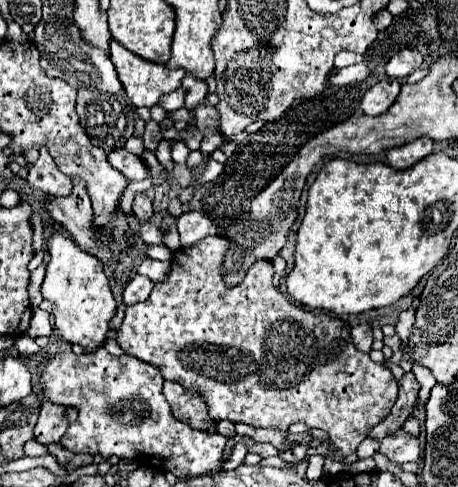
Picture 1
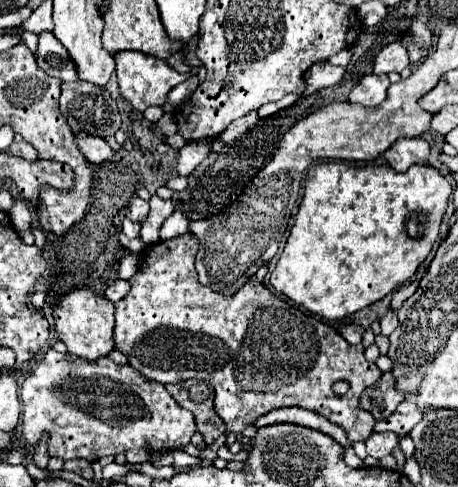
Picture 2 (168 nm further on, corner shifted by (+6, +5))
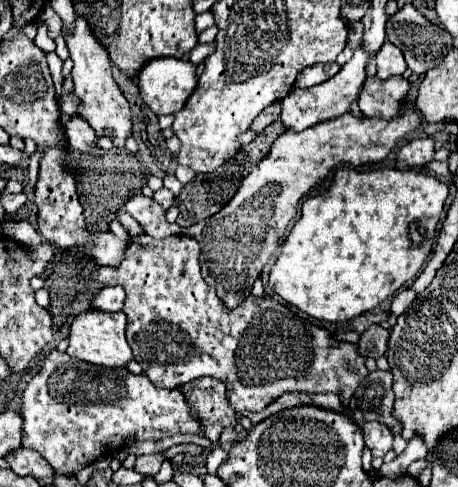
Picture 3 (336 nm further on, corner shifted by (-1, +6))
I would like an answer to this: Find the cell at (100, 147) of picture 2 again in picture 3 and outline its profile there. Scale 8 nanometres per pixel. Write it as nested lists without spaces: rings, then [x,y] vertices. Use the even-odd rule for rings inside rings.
[[[79,115],[67,119],[63,123],[63,129],[65,129],[65,135],[67,135],[67,141],[73,149],[79,149],[79,151],[87,151],[89,147],[95,145],[97,137],[95,137],[95,131],[87,125],[87,121],[83,121]]]

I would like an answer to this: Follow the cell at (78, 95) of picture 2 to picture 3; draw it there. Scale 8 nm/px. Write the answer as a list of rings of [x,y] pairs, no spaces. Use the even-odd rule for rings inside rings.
[[[67,77],[63,83],[63,95],[61,95],[61,111],[67,117],[77,115],[77,107],[79,107],[79,99],[73,93],[73,79]]]

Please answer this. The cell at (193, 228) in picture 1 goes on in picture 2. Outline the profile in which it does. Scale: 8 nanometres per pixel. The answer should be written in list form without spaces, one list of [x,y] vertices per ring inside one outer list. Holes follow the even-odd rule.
[[[174,212],[172,216],[166,218],[166,222],[160,228],[160,240],[170,240],[170,238],[178,238],[182,234],[188,232],[190,226],[190,218],[186,218],[184,212]]]

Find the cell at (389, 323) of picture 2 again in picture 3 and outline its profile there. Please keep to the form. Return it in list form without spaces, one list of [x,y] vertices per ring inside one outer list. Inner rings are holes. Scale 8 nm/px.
[[[411,287],[403,289],[403,291],[393,299],[393,303],[391,303],[391,313],[393,313],[393,315],[401,315],[401,313],[415,301],[415,297],[417,297],[417,293],[415,293]]]

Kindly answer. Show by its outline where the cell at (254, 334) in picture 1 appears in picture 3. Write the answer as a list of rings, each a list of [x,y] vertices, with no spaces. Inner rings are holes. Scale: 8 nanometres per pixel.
[[[143,233],[129,237],[121,265],[117,269],[99,269],[85,281],[85,289],[91,293],[109,285],[121,285],[125,289],[127,297],[123,313],[127,315],[127,341],[133,349],[135,361],[157,387],[179,389],[197,377],[211,375],[227,385],[227,399],[231,407],[237,413],[245,413],[265,409],[287,391],[335,393],[341,403],[347,405],[351,393],[369,373],[365,367],[365,357],[355,353],[355,345],[333,341],[325,329],[315,327],[271,297],[259,299],[251,295],[251,299],[245,299],[239,309],[223,309],[223,301],[217,299],[215,289],[211,289],[201,277],[199,243],[187,235],[153,239]]]

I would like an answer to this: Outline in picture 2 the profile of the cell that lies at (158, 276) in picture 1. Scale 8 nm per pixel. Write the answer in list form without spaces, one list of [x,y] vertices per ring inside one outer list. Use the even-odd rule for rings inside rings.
[[[128,254],[120,262],[120,278],[134,278],[134,274],[140,270],[140,254]]]

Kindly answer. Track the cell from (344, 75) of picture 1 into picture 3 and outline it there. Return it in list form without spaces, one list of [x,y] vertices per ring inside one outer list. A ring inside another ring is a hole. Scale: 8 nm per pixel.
[[[327,63],[327,65],[315,65],[309,69],[303,69],[295,81],[295,87],[313,87],[317,83],[323,83],[331,79],[339,71],[337,63]]]

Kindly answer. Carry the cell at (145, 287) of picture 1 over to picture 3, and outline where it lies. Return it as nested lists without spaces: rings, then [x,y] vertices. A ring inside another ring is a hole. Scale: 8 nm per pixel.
[[[107,287],[95,295],[91,309],[113,313],[113,311],[121,311],[123,301],[125,301],[125,291],[121,287]]]

